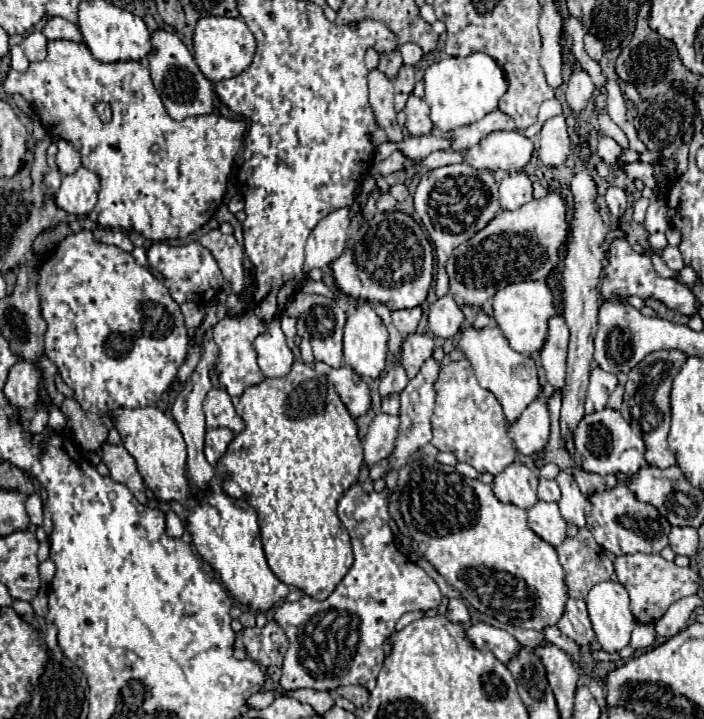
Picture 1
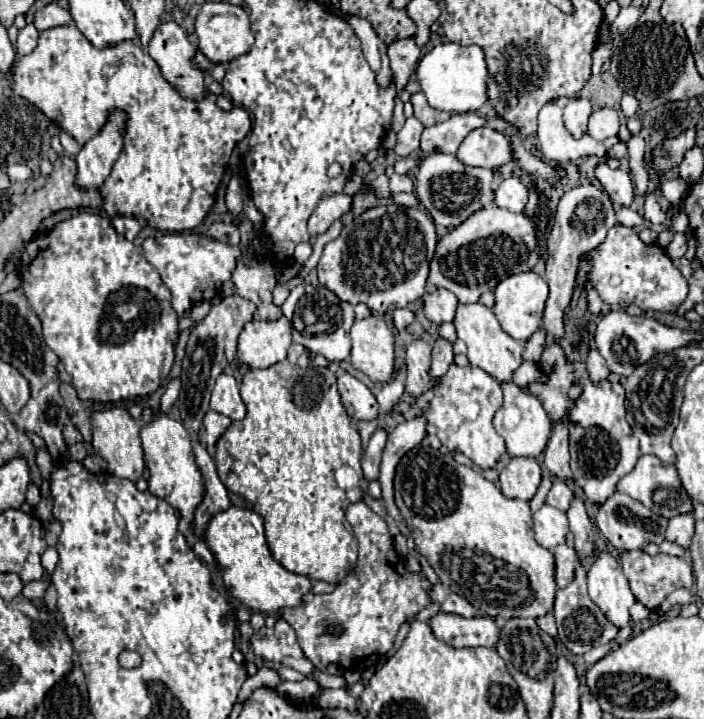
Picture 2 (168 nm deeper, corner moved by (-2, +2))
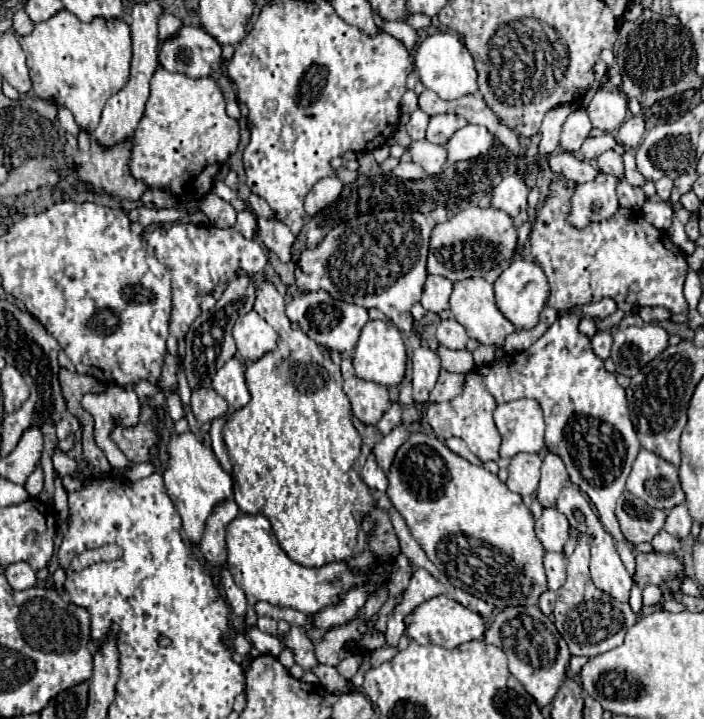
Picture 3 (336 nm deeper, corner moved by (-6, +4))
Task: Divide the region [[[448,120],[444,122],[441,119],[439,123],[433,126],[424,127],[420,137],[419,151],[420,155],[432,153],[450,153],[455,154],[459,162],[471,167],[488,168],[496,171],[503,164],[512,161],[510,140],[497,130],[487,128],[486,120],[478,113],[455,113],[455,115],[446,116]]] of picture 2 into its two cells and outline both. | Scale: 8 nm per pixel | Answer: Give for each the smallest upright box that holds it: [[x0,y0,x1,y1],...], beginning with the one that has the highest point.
[[420,113,486,155],[456,126,512,171]]

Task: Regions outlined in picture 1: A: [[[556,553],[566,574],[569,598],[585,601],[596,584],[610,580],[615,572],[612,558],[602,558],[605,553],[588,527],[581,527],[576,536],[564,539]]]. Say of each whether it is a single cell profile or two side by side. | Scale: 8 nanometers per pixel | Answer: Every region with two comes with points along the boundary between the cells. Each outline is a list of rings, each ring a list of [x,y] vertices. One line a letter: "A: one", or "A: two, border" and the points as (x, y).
A: one

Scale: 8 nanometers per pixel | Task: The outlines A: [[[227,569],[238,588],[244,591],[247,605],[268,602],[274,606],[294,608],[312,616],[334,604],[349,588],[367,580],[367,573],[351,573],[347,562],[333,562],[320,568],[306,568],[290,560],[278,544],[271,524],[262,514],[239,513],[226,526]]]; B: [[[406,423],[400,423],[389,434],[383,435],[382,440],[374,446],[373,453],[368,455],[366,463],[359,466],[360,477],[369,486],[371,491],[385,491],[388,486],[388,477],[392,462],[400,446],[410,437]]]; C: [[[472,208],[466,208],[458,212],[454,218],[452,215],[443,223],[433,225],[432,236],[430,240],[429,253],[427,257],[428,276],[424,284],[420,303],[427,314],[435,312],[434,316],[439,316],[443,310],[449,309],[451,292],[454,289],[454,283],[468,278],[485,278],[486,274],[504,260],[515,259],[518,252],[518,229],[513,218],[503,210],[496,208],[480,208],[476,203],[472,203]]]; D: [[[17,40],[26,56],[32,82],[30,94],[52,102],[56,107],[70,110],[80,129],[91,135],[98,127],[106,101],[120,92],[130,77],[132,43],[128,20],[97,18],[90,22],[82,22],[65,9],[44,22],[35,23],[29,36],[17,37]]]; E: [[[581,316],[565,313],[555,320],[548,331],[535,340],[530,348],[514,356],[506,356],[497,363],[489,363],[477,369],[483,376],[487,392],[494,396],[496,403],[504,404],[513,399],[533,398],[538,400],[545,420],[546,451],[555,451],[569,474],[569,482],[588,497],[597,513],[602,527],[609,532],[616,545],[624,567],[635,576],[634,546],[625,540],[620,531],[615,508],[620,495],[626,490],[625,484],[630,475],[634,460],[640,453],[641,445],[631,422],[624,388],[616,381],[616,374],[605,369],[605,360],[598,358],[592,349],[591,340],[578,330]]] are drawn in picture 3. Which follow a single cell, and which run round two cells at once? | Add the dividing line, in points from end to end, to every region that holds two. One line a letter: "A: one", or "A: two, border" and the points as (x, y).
A: one
B: two, border (373, 452), (378, 466), (387, 472)
C: two, border (428, 275), (441, 275), (453, 283)
D: one
E: one

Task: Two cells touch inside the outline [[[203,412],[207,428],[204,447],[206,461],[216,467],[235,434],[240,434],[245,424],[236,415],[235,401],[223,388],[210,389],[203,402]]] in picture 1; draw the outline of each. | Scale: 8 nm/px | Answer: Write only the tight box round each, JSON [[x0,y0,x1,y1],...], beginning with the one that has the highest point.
[[203,388,244,434],[204,428,235,467]]

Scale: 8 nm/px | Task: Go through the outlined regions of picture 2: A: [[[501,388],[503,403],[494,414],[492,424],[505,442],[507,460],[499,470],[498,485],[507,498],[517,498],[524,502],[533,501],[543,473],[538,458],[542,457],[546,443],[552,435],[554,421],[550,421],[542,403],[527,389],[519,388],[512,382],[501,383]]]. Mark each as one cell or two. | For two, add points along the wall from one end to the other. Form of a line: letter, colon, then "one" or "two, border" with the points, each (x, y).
A: two, border (507, 458), (531, 456), (537, 459)

